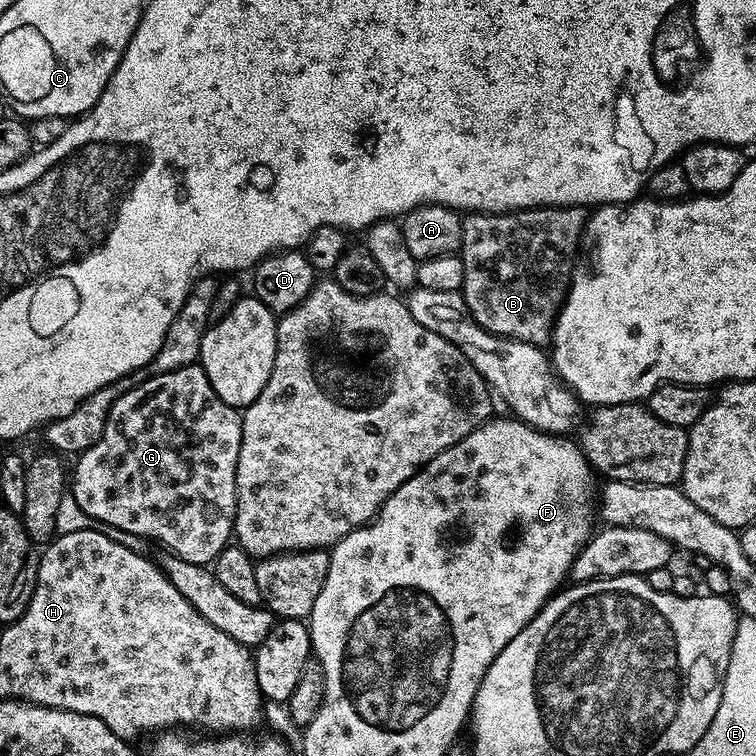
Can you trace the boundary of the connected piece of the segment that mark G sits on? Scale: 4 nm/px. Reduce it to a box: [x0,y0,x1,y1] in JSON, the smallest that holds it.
[70,363,242,565]

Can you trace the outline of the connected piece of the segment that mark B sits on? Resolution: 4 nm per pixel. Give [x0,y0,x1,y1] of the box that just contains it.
[459,206,586,346]

